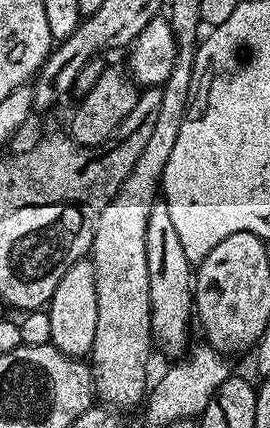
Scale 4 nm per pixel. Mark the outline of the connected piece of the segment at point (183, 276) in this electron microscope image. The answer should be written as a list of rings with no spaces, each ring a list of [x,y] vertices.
[[[157,201],[150,209],[150,221],[146,225],[146,270],[150,273],[150,313],[152,314],[152,341],[157,352],[180,357],[189,350],[188,322],[194,319],[194,265],[182,250],[182,241],[174,230],[170,209],[163,201]]]

